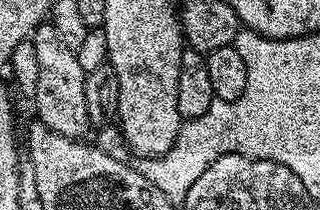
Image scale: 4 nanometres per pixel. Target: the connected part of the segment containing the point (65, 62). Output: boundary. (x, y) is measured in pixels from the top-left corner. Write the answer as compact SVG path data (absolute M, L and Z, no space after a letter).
M44 23L36 27L33 34L37 51L37 91L33 98L34 116L49 131L72 139L86 138L87 129L92 128L89 111L85 107L85 79L87 74L81 69L76 50L63 41L54 24Z

